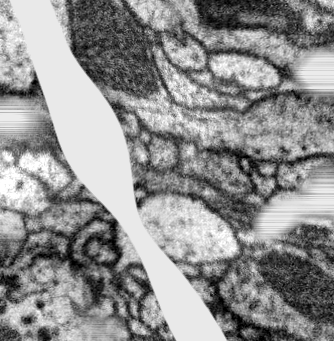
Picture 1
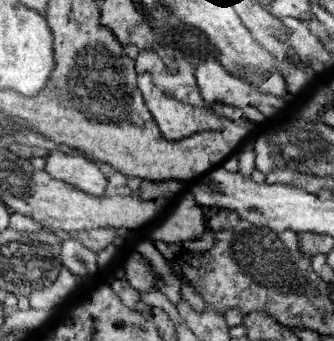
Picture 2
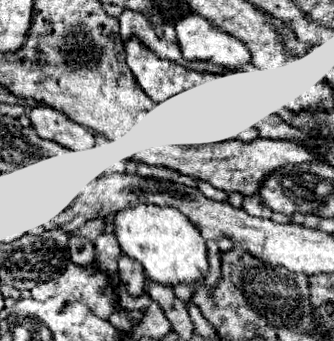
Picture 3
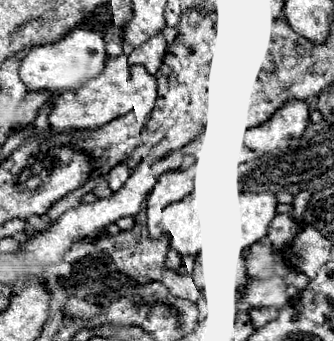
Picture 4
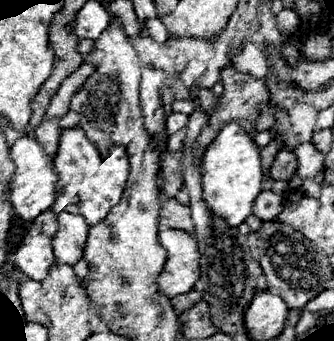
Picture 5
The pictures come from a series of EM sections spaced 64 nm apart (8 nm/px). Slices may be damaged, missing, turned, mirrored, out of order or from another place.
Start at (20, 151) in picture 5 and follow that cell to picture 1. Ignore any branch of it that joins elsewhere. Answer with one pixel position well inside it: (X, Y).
(254, 74)

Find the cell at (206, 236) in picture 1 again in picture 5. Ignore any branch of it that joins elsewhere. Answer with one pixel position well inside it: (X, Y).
(232, 177)

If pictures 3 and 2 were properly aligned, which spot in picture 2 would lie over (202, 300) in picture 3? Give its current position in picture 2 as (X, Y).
(184, 257)

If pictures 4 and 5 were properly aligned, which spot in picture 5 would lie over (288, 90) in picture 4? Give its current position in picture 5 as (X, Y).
(155, 290)

